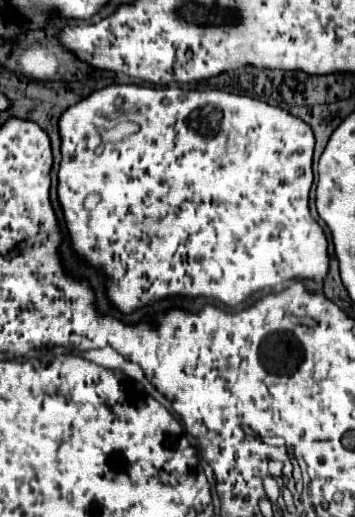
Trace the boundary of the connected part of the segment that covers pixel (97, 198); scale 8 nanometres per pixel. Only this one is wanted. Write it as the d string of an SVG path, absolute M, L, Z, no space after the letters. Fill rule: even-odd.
M112 84L101 89L101 91L95 91L91 93L89 97L85 97L83 101L79 101L77 105L69 107L61 119L59 119L59 131L61 131L61 153L63 153L63 159L61 159L61 167L59 167L59 185L57 185L57 193L59 193L59 203L63 207L63 215L65 215L65 221L67 221L67 227L69 227L69 235L71 235L71 245L75 247L75 251L87 261L91 263L93 267L99 267L105 275L107 275L107 297L109 301L119 307L119 311L123 313L131 313L135 311L137 307L145 307L149 305L151 301L159 301L169 299L172 295L187 295L187 297L197 297L197 295L205 295L206 298L217 300L219 303L225 303L227 308L233 309L235 306L242 304L248 304L273 291L275 289L283 289L285 285L289 285L291 279L319 279L327 273L329 269L329 257L327 257L327 239L325 239L325 233L321 229L321 225L311 217L311 211L309 211L309 191L311 191L311 185L313 185L313 171L311 171L311 159L313 159L313 147L315 147L315 139L313 139L313 133L311 133L311 127L301 121L299 117L293 117L289 115L287 111L279 109L279 107L273 107L273 105L267 105L265 101L259 101L259 99L249 99L249 96L232 93L221 89L203 89L203 91L197 91L191 89L179 89L179 87L142 87L141 84ZM121 123L133 123L137 125L135 131L127 133L127 135L115 135L113 127L121 125Z

